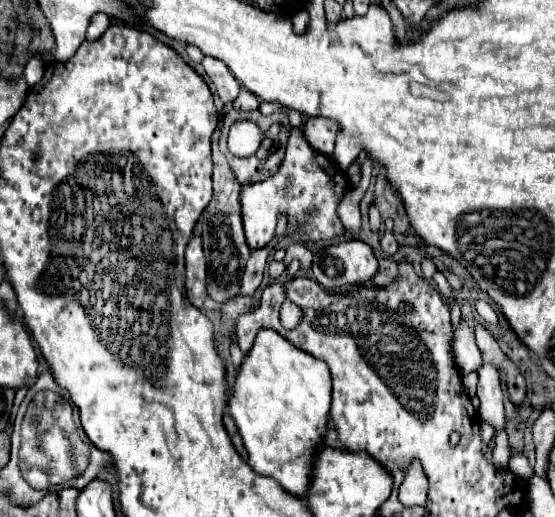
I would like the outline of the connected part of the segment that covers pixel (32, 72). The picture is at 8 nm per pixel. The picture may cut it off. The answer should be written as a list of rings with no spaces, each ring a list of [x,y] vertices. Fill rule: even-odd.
[[[34,56],[34,58],[28,62],[26,70],[24,70],[24,78],[26,78],[26,82],[28,82],[30,86],[34,86],[34,84],[38,84],[38,82],[40,82],[42,74],[44,74],[42,58],[40,58],[40,56]]]

